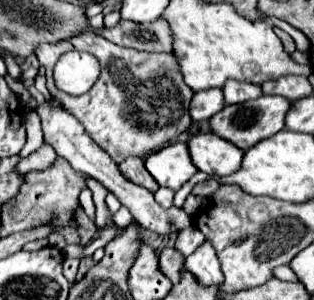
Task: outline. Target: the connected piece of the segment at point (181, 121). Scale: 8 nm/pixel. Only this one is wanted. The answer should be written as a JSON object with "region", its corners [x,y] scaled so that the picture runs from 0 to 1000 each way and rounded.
{"region":[[[296,113],[296,180],[322,207],[315,267],[271,320],[213,320],[175,293],[169,273],[169,220],[207,160],[239,160],[232,133],[194,133],[175,147],[118,153],[111,180],[124,207],[143,220],[150,300],[169,327],[232,380],[290,453],[373,547],[411,520],[468,520],[475,507],[532,487],[576,440],[589,440],[608,413],[602,340],[615,327],[615,300],[583,273],[570,240],[570,213],[557,180],[475,180],[443,173],[430,160],[373,153],[334,133],[315,113]]]}

